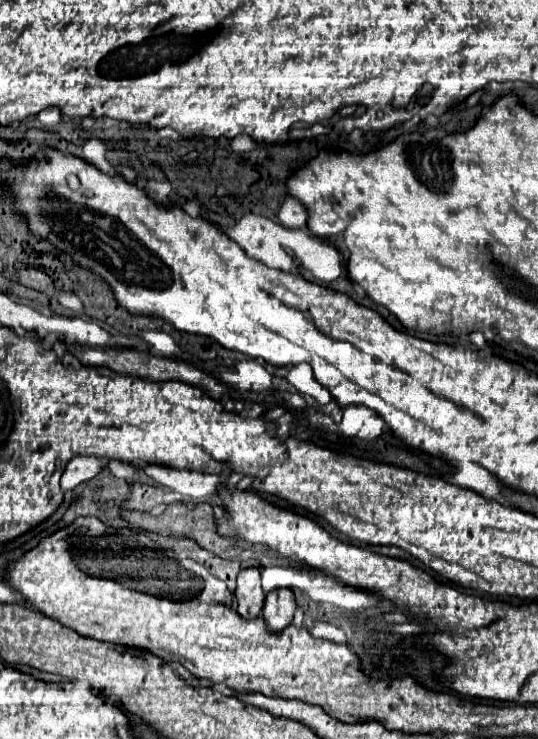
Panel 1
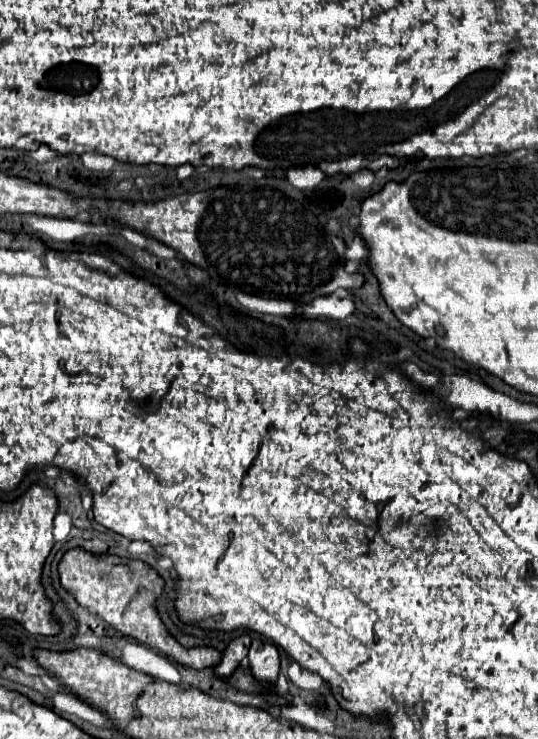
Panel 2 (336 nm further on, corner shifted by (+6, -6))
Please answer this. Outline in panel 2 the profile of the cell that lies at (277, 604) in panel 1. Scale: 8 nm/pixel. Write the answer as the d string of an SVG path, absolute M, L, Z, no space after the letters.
M255 641L249 649L249 667L259 681L275 683L279 675L279 651L275 645Z

